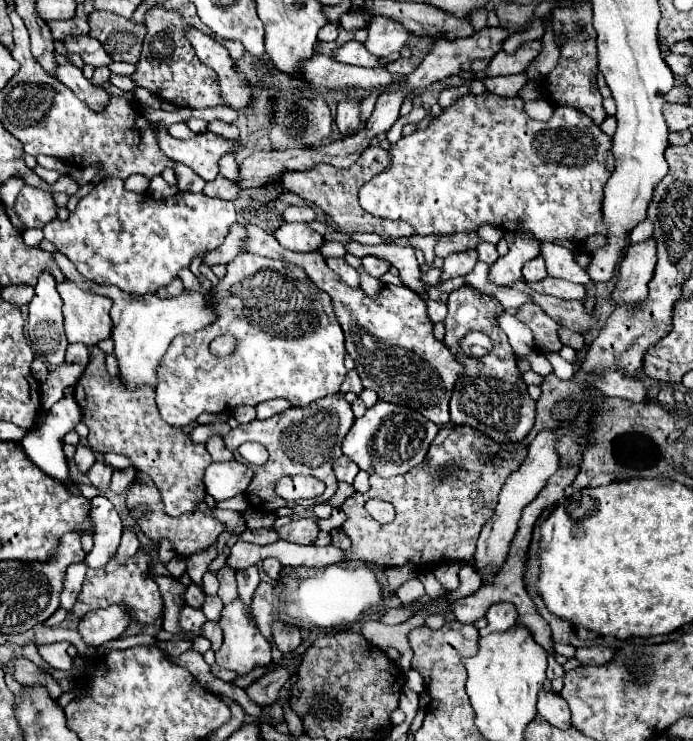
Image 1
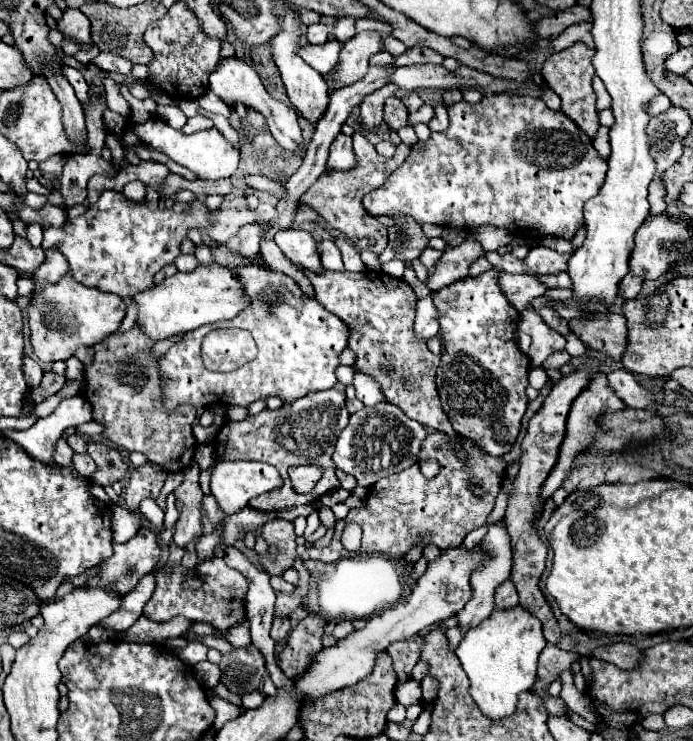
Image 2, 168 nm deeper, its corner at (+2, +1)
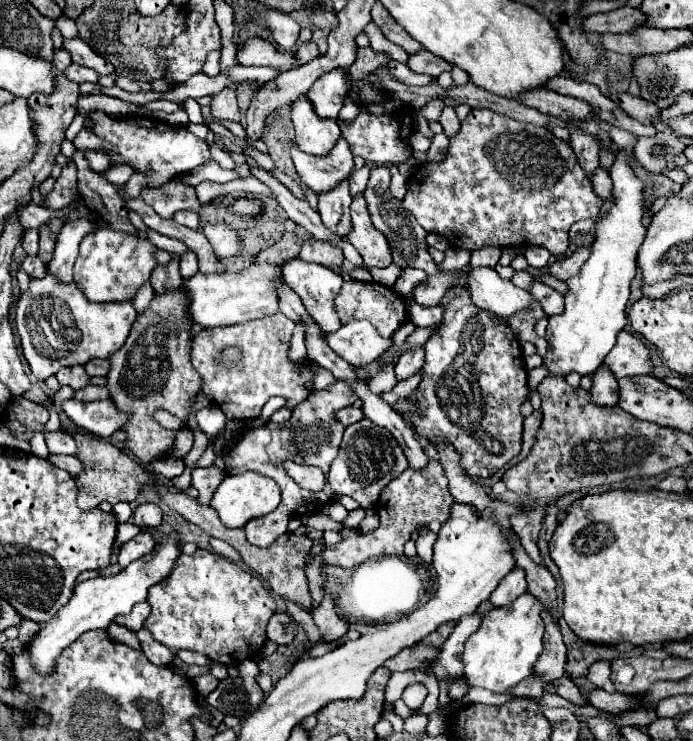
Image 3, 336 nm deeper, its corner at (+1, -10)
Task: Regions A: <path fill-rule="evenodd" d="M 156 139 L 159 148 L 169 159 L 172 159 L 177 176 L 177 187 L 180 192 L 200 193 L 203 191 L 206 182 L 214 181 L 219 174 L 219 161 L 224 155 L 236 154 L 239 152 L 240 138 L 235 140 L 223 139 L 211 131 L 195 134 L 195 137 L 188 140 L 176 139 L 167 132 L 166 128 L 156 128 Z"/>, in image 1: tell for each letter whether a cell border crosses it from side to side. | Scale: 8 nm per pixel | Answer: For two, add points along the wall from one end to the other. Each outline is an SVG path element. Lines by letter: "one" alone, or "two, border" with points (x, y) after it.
A: two, border (174, 162), (178, 161), (188, 166), (205, 182)

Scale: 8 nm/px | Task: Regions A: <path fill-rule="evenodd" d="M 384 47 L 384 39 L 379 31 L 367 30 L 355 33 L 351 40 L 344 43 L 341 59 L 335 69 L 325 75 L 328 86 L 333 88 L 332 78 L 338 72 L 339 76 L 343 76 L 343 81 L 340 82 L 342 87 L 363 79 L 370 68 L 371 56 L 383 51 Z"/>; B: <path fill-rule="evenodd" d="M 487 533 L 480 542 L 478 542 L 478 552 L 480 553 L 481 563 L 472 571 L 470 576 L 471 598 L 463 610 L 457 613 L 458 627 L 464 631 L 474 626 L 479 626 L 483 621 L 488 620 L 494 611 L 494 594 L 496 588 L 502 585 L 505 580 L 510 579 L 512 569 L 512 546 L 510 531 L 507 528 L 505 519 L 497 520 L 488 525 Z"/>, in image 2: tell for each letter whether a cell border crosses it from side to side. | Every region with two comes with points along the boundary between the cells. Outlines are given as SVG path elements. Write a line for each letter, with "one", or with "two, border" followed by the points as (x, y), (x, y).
A: one
B: one

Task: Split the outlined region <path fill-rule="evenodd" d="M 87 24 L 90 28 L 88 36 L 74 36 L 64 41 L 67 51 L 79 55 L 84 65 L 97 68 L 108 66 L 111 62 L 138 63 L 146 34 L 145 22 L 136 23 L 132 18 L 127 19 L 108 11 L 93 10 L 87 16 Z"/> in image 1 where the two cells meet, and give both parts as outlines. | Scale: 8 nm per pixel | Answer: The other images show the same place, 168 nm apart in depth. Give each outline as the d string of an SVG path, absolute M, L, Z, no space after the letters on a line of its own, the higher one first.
M93 10L87 16L87 24L90 28L88 36L93 37L105 48L105 52L110 55L112 62L138 63L146 34L145 22L136 23L132 18L127 19L108 11Z
M91 36L70 37L64 41L64 44L69 53L77 54L83 59L84 65L97 68L103 65L108 66L112 62L110 55L105 52L105 48Z

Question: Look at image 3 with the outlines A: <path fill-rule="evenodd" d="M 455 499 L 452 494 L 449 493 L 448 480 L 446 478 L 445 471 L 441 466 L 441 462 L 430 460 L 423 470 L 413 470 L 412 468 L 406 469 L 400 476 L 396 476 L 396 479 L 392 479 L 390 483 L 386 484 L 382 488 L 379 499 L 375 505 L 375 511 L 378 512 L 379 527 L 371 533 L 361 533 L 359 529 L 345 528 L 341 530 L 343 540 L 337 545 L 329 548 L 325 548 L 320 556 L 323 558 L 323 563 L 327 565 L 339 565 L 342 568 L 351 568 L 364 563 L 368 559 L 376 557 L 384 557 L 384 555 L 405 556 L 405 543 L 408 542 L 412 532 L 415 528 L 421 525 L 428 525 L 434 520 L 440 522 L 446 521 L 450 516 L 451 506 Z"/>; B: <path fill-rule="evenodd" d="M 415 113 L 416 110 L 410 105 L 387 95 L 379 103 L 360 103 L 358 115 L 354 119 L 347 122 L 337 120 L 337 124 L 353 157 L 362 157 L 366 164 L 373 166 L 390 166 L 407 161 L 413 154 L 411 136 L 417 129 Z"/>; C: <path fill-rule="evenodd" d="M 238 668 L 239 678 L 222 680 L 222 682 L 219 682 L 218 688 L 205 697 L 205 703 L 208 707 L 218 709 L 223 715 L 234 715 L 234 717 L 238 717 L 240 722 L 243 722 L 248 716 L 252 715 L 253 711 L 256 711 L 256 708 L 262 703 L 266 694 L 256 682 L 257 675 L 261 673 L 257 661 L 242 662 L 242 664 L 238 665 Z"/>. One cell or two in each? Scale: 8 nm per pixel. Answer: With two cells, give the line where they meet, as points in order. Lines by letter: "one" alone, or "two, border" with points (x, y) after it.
A: one
B: one
C: one

